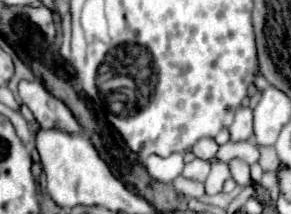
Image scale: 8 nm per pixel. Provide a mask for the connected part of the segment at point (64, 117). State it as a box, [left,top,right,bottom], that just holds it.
[18,81,82,131]

